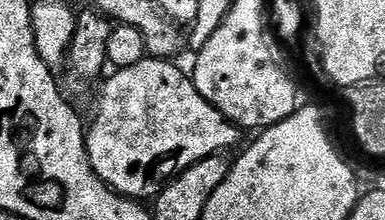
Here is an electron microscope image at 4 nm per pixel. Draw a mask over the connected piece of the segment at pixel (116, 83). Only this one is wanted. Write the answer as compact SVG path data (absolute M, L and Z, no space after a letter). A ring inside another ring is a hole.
M147 58L110 75L105 77L106 85L98 96L98 113L88 124L86 149L96 174L121 196L139 202L149 201L175 176L204 158L229 153L229 148L236 147L238 139L244 136L243 129L212 107L200 90L196 90L193 79L187 73L185 76L170 60Z

